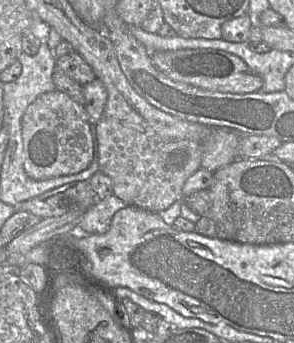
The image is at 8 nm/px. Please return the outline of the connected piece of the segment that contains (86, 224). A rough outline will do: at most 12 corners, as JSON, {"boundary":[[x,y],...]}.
{"boundary":[[114,194],[100,199],[68,235],[104,234],[127,203]]}

